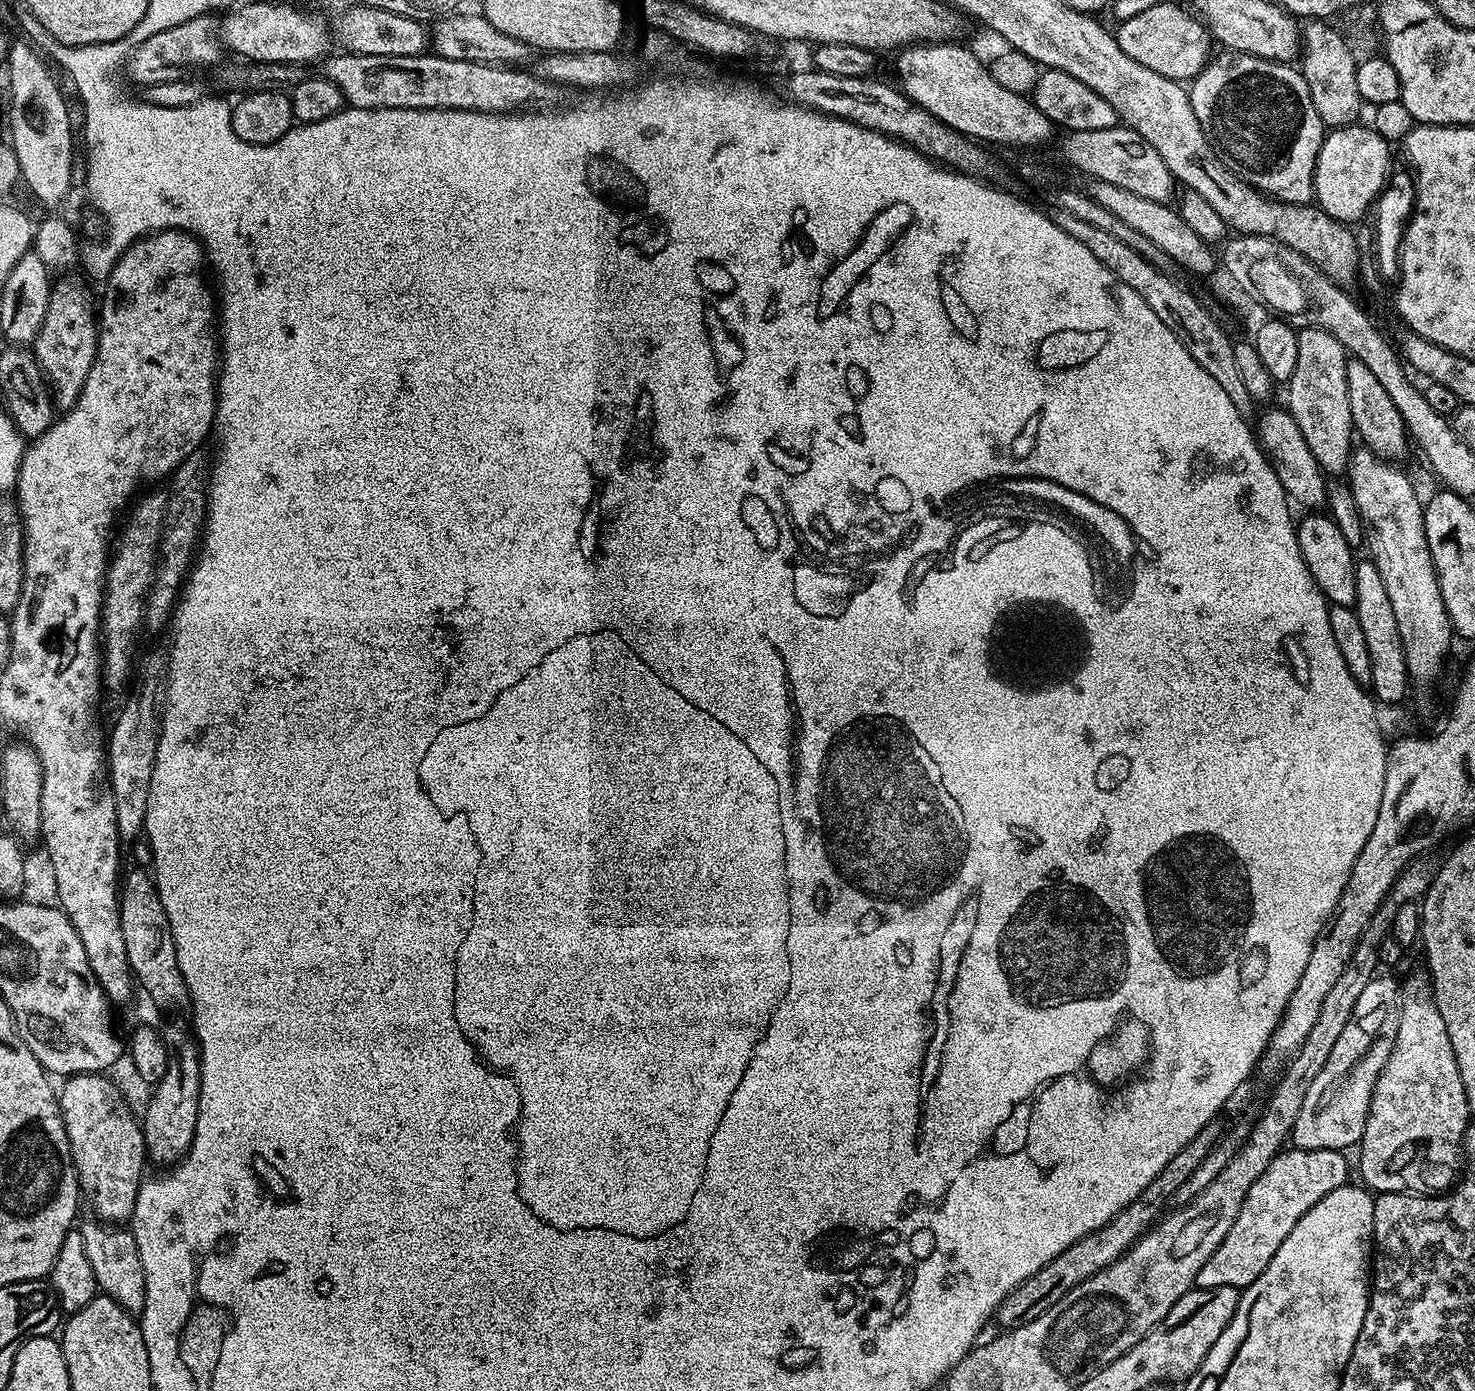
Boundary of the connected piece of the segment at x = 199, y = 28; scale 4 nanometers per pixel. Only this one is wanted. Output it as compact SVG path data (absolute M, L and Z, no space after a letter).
M211 15L190 18L178 26L170 26L170 30L162 30L158 34L150 34L146 42L132 49L126 61L126 72L139 86L170 82L185 79L195 68L208 68L220 60L222 45L218 35L217 21Z

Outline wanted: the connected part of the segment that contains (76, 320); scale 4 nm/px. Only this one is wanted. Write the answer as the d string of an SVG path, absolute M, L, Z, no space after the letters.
M57 279L52 285L52 293L50 294L50 302L48 303L48 309L46 310L46 318L42 322L42 330L38 330L36 339L34 341L34 351L36 353L36 360L40 363L40 369L44 371L44 379L48 381L50 385L50 391L52 394L53 405L57 409L67 410L74 406L74 402L78 402L78 398L82 394L82 386L86 382L86 374L90 374L90 366L94 366L94 358L96 357L96 338L98 335L98 316L94 311L94 304L92 308L92 296L79 284L76 280L59 280Z

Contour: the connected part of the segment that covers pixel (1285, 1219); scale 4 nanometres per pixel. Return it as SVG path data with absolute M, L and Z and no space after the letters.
M1289 1147L1281 1151L1266 1166L1262 1178L1250 1186L1242 1206L1238 1210L1238 1218L1234 1218L1234 1226L1230 1226L1230 1234L1222 1238L1218 1250L1210 1254L1206 1266L1198 1270L1195 1287L1217 1288L1218 1286L1234 1286L1241 1290L1253 1284L1262 1270L1274 1258L1278 1246L1286 1242L1286 1234L1294 1230L1298 1218L1314 1206L1330 1190L1338 1190L1338 1186L1349 1183L1348 1160L1340 1150L1302 1150Z

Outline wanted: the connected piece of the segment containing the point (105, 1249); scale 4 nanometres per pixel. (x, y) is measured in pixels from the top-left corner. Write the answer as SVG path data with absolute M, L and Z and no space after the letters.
M91 1218L78 1231L86 1242L86 1258L90 1258L90 1270L94 1270L97 1289L103 1295L118 1302L128 1312L139 1314L146 1302L146 1274L138 1254L138 1242L127 1227L109 1224L99 1218Z

